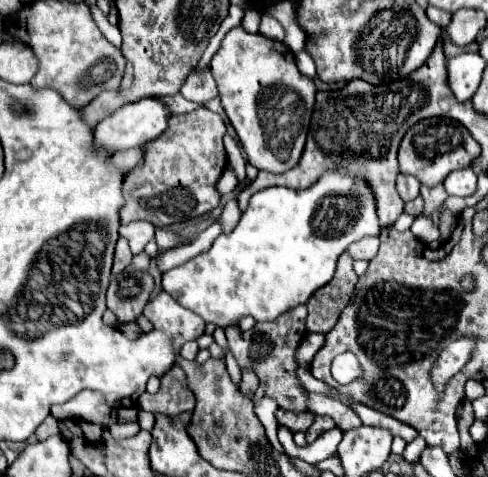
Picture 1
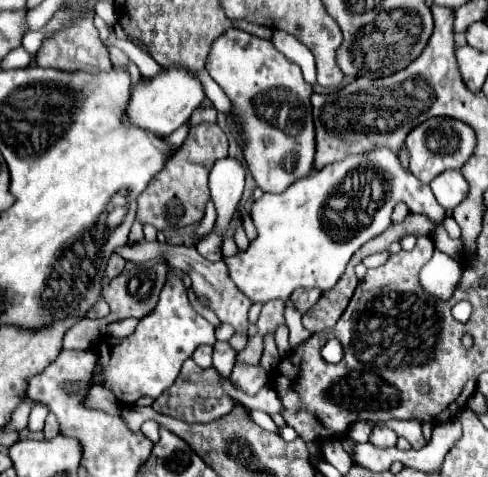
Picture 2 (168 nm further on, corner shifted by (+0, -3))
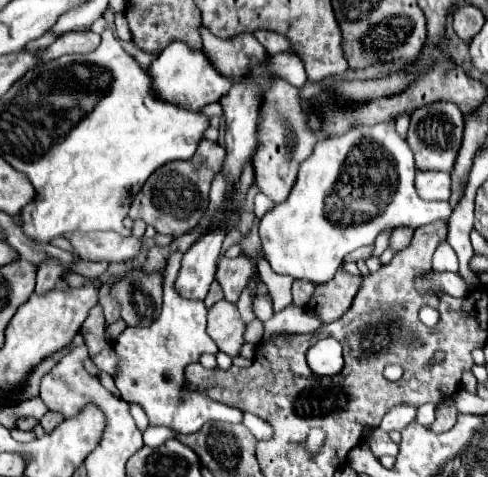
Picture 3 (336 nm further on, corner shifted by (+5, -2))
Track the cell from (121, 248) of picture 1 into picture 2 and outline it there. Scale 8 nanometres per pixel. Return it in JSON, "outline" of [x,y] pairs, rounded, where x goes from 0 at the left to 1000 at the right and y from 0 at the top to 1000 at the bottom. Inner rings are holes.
{"outline":[[[230,535],[225,543],[221,543],[221,560],[217,560],[217,581],[221,585],[234,585],[238,577],[246,577],[250,572],[250,564],[254,564],[254,556],[258,556],[258,547],[246,539],[246,535]]]}

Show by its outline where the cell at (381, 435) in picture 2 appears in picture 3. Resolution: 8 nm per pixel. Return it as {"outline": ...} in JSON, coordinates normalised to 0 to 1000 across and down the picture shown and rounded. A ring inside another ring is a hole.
{"outline":[[[814,847],[805,851],[781,881],[781,901],[789,906],[805,906],[805,901],[826,901],[838,885],[850,881],[850,851],[834,851],[834,847]]]}

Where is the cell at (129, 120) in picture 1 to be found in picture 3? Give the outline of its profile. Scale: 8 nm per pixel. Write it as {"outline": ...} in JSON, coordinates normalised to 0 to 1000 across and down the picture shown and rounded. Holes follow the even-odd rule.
{"outline":[[[350,88],[301,143],[309,159],[309,189],[318,189],[318,205],[330,214],[355,218],[355,222],[375,222],[379,231],[408,231],[412,222],[428,214],[445,214],[465,189],[473,184],[473,168],[453,159],[428,126],[416,117],[412,105],[391,105],[375,88]]]}

